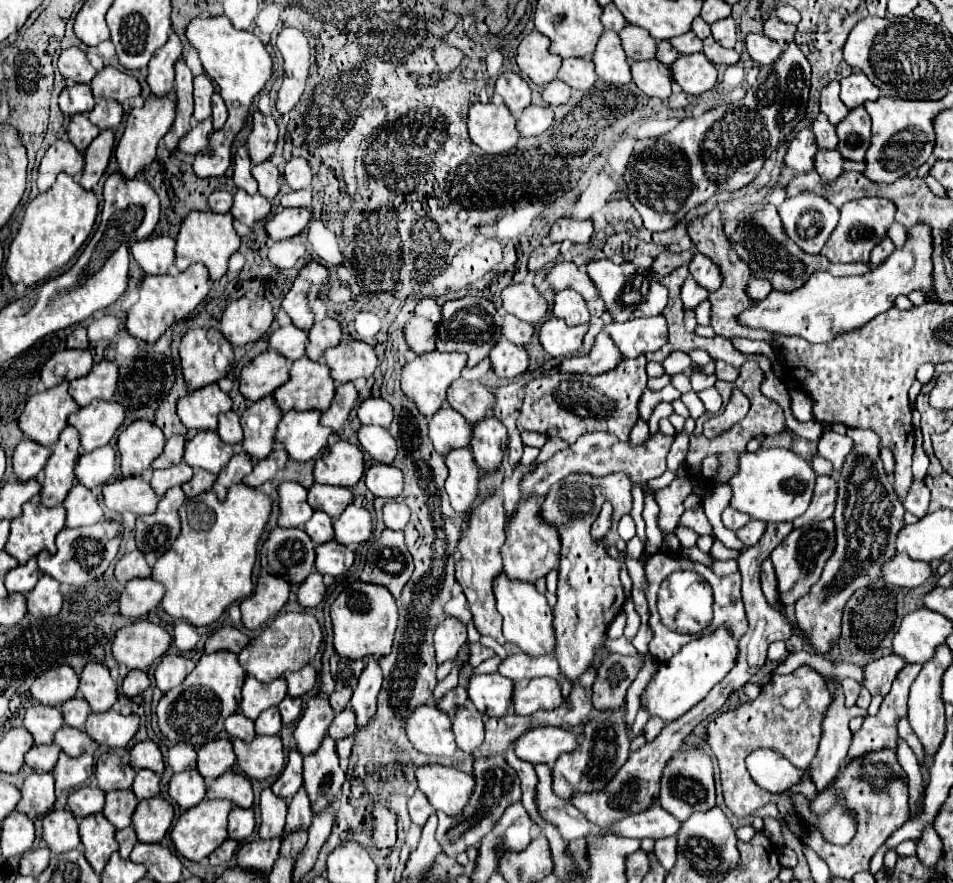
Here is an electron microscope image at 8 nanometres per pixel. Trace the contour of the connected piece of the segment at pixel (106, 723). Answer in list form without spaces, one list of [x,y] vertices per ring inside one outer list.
[[[108,710],[102,714],[90,714],[86,720],[86,732],[98,744],[108,748],[124,748],[138,732],[140,718],[136,714],[124,716],[116,710]]]

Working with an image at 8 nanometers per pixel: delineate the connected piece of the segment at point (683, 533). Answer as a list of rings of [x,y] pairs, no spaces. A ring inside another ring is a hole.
[[[678,528],[676,536],[678,536],[678,540],[680,540],[682,546],[686,546],[686,548],[696,546],[696,540],[698,540],[698,534],[696,534],[696,532],[692,532],[692,530],[688,530],[688,528]]]

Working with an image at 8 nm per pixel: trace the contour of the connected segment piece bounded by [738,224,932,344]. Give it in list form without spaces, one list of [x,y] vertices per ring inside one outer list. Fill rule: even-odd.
[[[916,224],[908,234],[906,244],[900,250],[894,250],[884,264],[872,268],[868,274],[836,278],[828,272],[816,272],[796,292],[776,292],[776,290],[772,290],[764,300],[758,300],[754,306],[750,306],[742,314],[738,314],[738,322],[742,326],[754,328],[754,330],[766,330],[766,332],[778,334],[778,336],[800,336],[800,338],[804,338],[812,344],[832,342],[838,334],[844,334],[844,332],[848,334],[852,330],[860,330],[874,316],[890,310],[890,306],[894,304],[894,298],[898,294],[910,294],[912,290],[920,290],[924,294],[930,294],[932,292],[932,260],[930,260],[930,254],[932,254],[930,228],[926,224]]]

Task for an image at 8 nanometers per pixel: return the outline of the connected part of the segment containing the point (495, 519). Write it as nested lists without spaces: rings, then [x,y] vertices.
[[[492,494],[490,498],[486,498],[480,506],[476,506],[472,510],[468,532],[464,532],[462,540],[458,542],[462,562],[456,564],[456,580],[464,588],[464,596],[470,604],[470,612],[472,612],[476,630],[480,634],[492,636],[500,644],[506,644],[506,640],[502,636],[502,616],[496,610],[496,598],[494,598],[494,592],[492,592],[492,582],[504,572],[502,556],[500,556],[500,548],[502,548],[502,542],[506,538],[504,524],[506,524],[506,520],[504,520],[502,498],[498,494]]]

